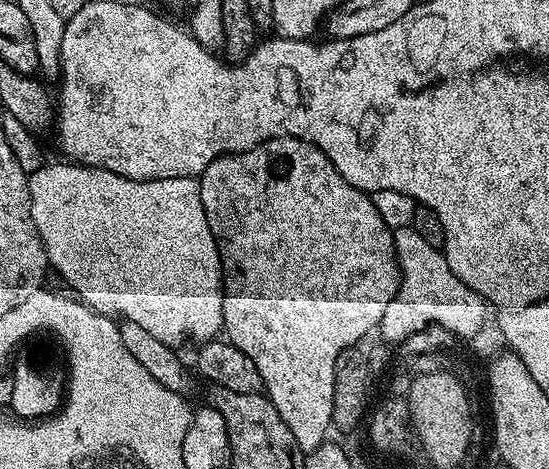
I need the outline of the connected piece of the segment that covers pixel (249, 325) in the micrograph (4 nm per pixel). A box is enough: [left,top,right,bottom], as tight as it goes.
[197,136,398,451]

